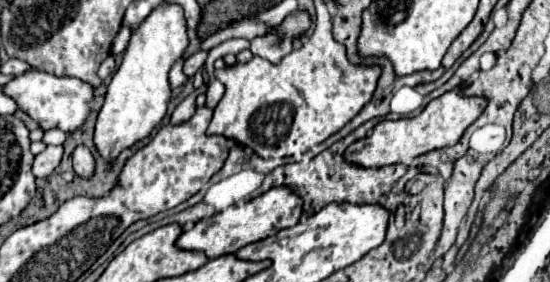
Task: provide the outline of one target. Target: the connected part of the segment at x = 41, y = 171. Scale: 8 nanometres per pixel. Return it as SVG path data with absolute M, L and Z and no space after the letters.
M46 146L44 152L40 152L34 160L32 172L36 178L48 178L60 164L62 160L62 146Z

